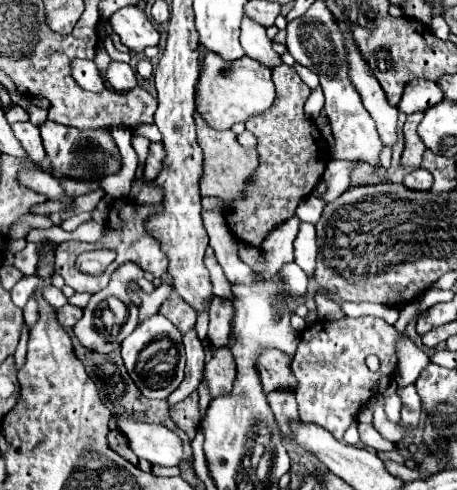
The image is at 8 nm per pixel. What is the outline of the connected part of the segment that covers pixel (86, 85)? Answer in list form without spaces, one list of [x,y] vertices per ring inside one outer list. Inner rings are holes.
[[[72,60],[72,76],[76,78],[76,84],[90,92],[102,92],[104,82],[98,76],[98,68],[92,60]]]

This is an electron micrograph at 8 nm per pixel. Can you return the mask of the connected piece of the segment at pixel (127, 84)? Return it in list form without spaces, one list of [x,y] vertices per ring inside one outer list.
[[[110,62],[106,72],[108,82],[114,86],[114,90],[130,90],[136,86],[136,72],[130,64],[124,62]]]

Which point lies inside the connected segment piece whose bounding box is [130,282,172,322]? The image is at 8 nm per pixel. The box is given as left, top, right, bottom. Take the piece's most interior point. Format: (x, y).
(151, 302)

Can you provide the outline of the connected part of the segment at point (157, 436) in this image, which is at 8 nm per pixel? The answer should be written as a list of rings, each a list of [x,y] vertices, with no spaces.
[[[116,420],[116,428],[126,436],[128,446],[138,458],[160,466],[178,466],[184,450],[176,432],[158,424],[144,424],[134,420]]]

